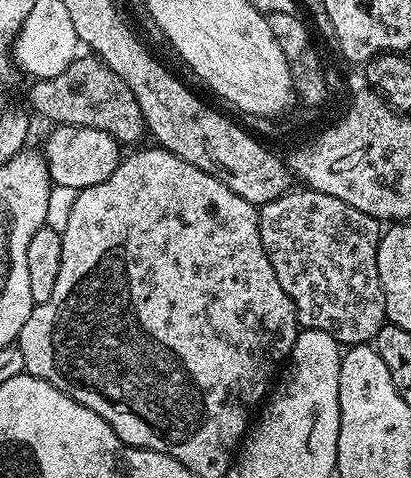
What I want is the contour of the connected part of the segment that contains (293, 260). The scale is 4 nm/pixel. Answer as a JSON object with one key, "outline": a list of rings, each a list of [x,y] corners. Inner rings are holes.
{"outline":[[[289,189],[285,195],[259,208],[260,236],[274,265],[278,285],[286,289],[296,310],[296,322],[304,329],[322,329],[342,345],[368,345],[384,326],[384,294],[378,281],[378,245],[382,234],[381,220],[338,201],[321,191]]]}

